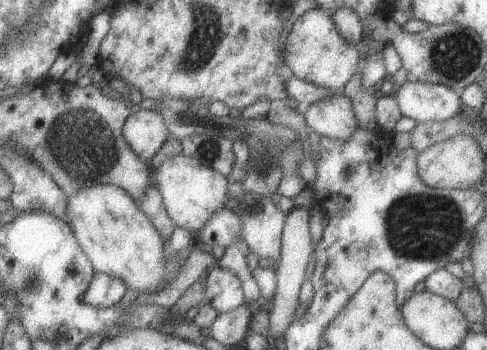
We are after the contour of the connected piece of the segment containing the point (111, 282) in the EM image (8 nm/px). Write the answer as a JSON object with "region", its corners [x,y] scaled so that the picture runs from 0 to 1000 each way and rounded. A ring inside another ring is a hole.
{"region":[[[199,777],[191,811],[185,814],[183,831],[175,843],[175,857],[193,877],[218,883],[242,871],[263,831],[263,814],[255,797],[234,791],[214,777]]]}

